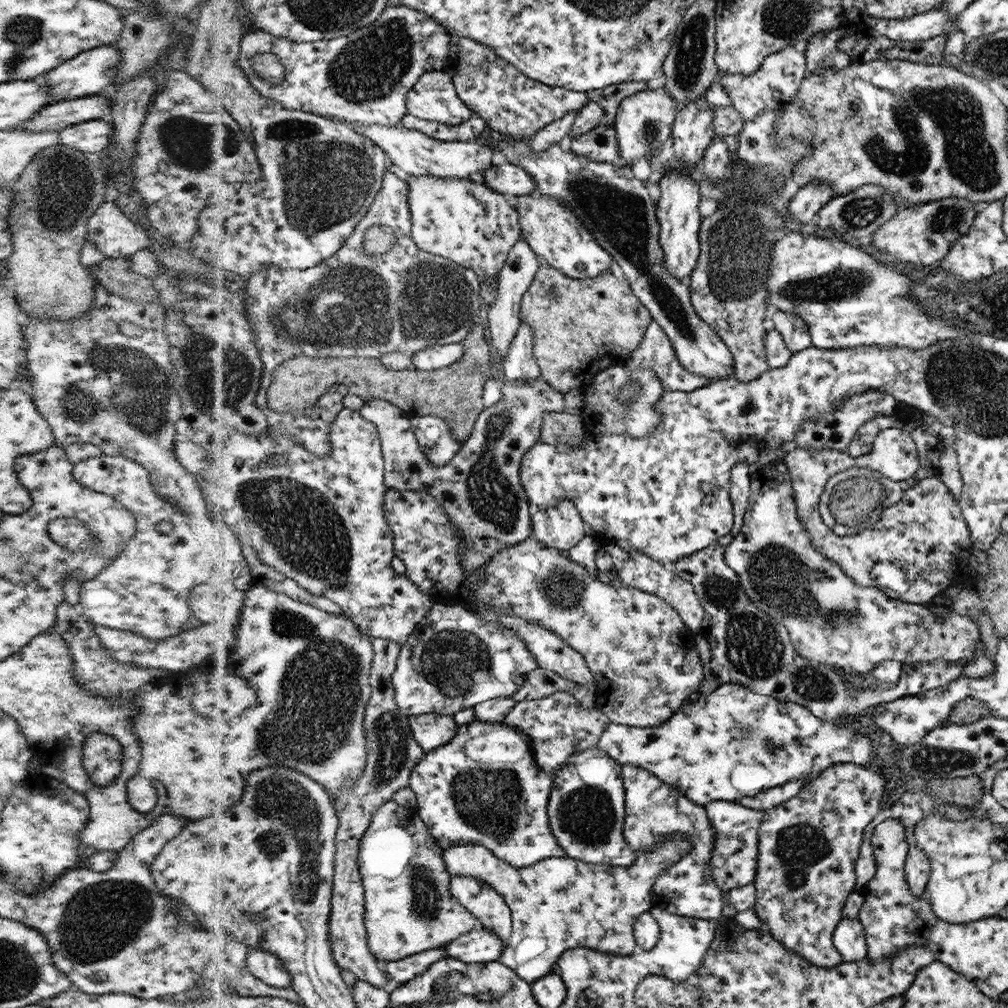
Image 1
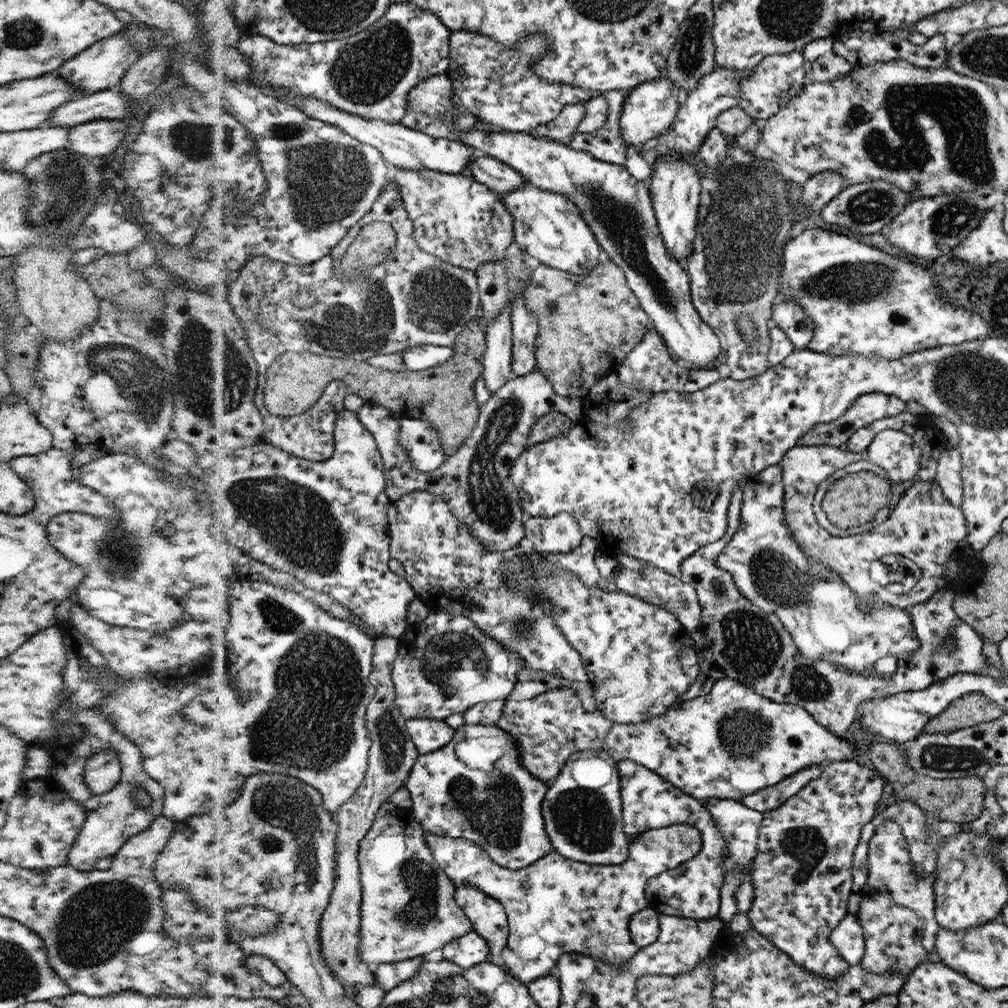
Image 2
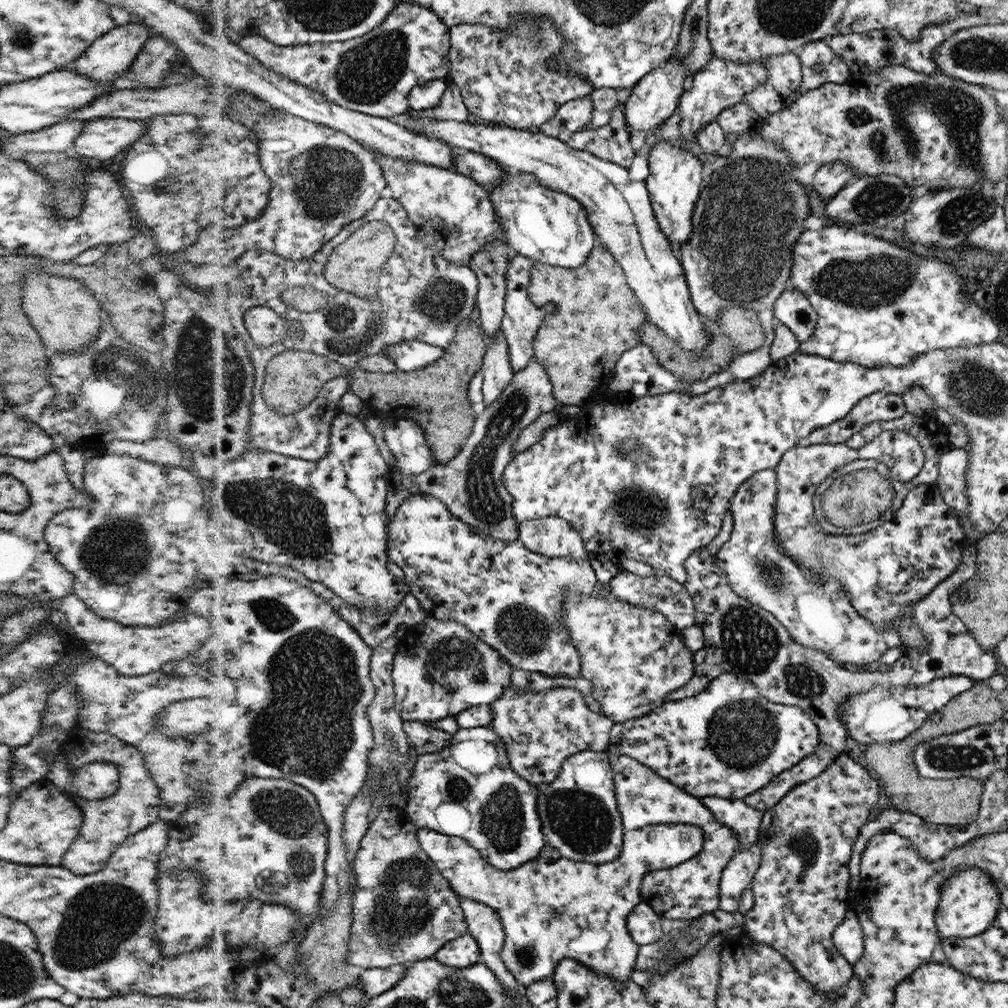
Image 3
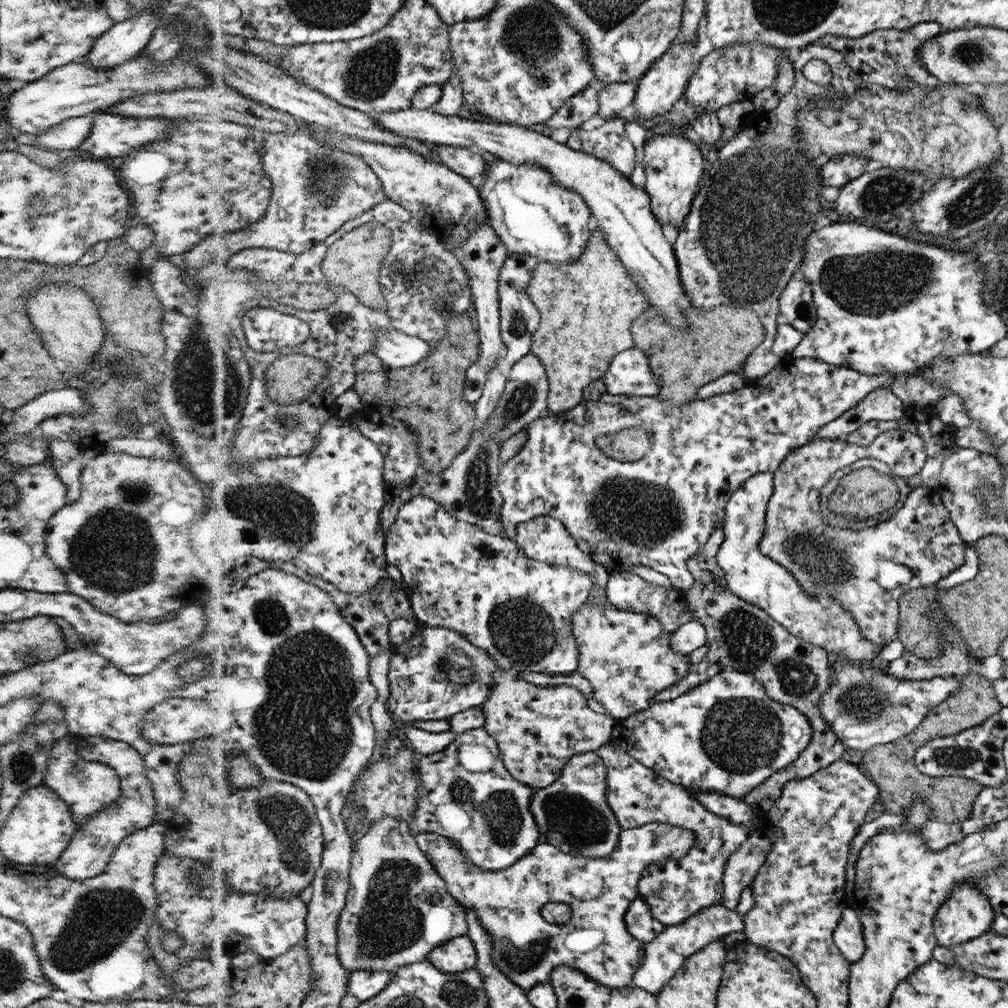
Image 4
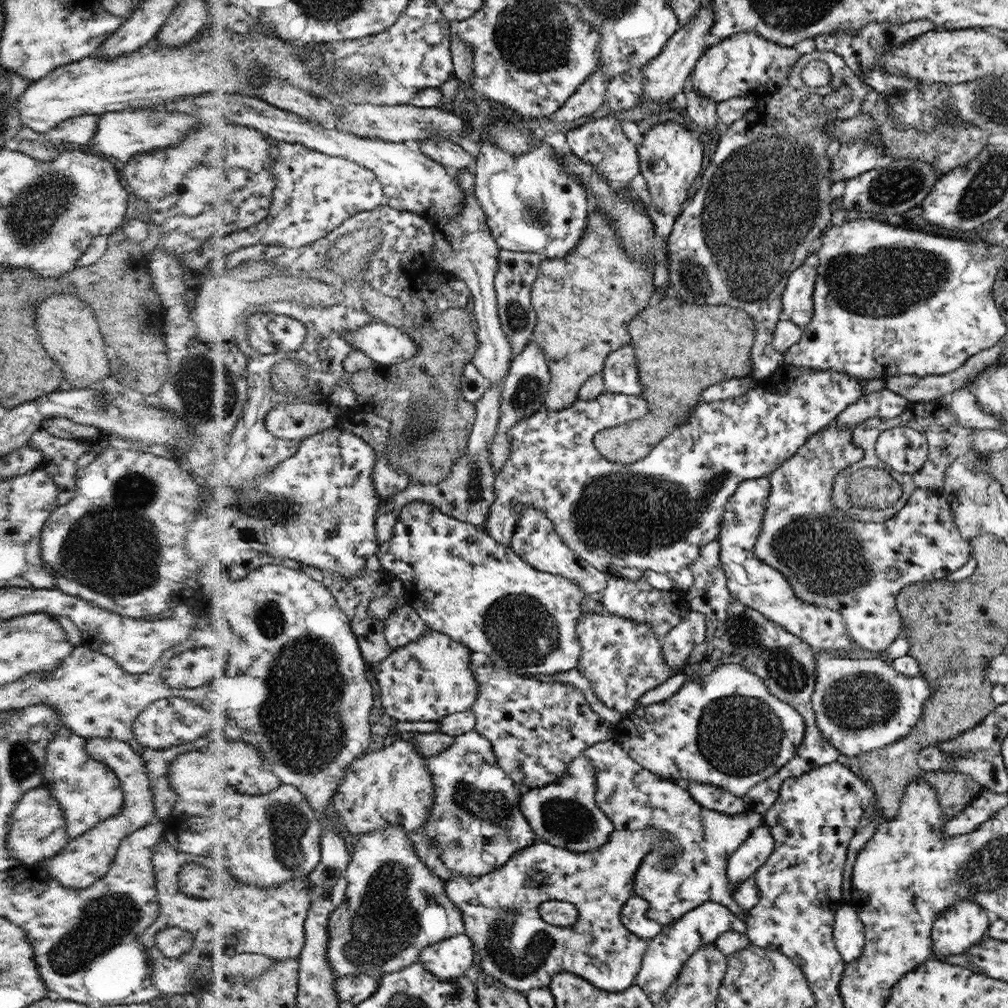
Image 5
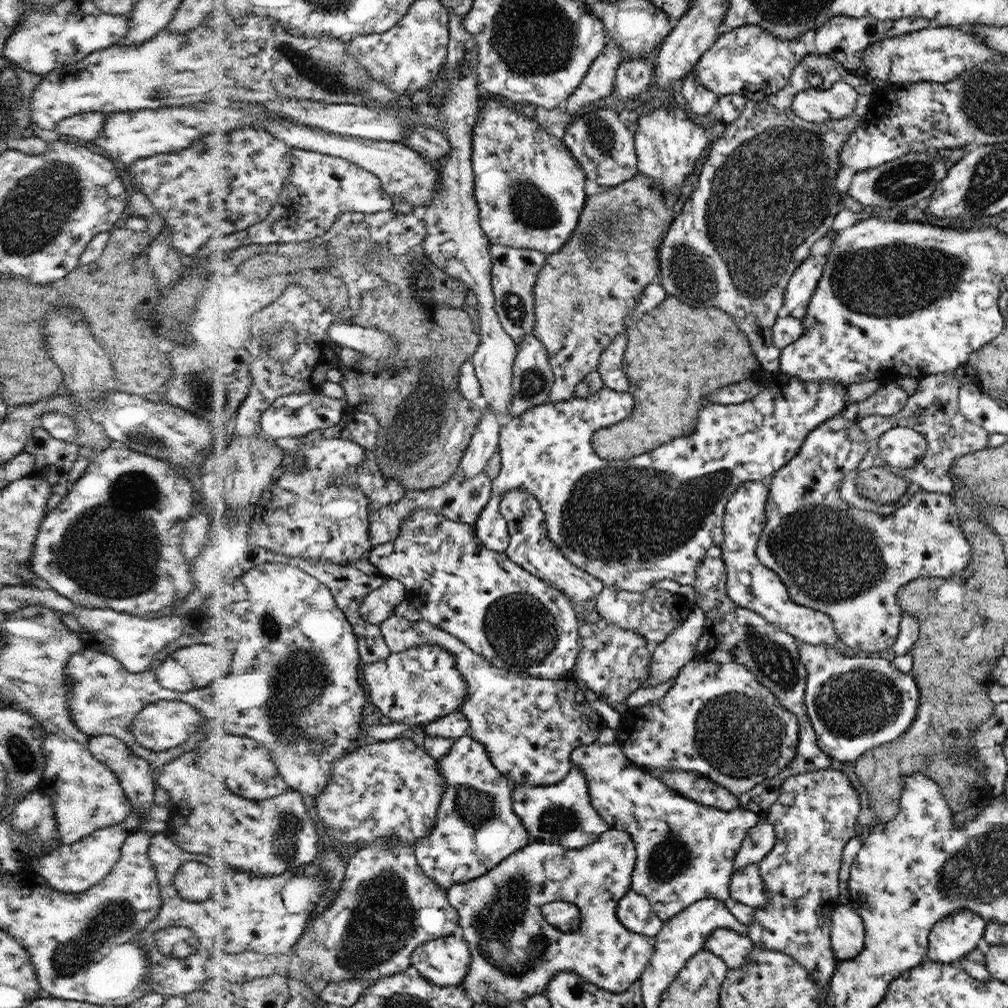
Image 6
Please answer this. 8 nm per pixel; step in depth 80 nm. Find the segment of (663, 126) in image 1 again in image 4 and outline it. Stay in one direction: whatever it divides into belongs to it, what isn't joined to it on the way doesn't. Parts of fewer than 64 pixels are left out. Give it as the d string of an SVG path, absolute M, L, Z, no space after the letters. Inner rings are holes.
M674 41L669 50L653 66L645 71L637 80L636 95L632 100L632 106L635 109L633 114L634 121L637 118L653 118L657 114L667 112L671 104L684 94L685 84L688 84L689 70L691 70L691 56L695 50L695 42L681 43Z

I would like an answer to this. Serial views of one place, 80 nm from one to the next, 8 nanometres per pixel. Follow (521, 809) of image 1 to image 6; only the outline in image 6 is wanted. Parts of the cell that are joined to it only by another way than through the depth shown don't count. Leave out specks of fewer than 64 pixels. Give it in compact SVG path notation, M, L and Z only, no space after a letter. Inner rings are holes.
M465 734L456 739L451 751L438 760L441 774L448 782L441 799L436 827L431 834L416 842L416 859L422 871L430 876L441 888L449 890L454 884L461 884L484 875L512 852L519 851L528 842L528 831L521 824L520 817L512 811L511 783L489 760L485 746Z

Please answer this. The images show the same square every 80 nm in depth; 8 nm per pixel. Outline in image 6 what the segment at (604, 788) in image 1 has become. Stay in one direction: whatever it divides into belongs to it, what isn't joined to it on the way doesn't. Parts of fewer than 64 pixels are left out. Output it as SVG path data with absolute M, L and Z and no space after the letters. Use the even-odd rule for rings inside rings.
M572 766L559 783L549 785L528 785L520 782L511 784L512 811L520 817L521 824L528 831L531 843L558 844L566 849L578 849L595 843L609 825L592 807L587 791L587 780L580 768Z

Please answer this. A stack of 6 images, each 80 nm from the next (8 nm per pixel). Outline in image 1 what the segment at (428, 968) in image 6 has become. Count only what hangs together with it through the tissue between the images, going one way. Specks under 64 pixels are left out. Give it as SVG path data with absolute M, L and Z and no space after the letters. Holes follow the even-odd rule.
M478 926L447 945L447 956L470 963L498 961L504 951L503 940L488 928Z

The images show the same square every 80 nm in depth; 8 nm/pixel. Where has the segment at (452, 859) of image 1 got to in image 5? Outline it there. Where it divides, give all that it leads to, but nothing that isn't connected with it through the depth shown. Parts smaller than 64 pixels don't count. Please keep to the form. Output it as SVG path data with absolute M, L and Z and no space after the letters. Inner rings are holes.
M642 828L641 830L621 829L620 831L613 830L609 840L599 850L589 852L571 852L569 849L559 848L557 845L550 845L547 843L541 843L535 841L531 847L525 847L517 854L513 854L507 862L497 867L495 870L488 872L481 876L454 876L451 880L446 881L446 889L449 898L457 905L457 908L461 909L463 915L463 921L465 924L465 936L471 937L473 950L477 952L477 956L481 957L481 964L479 968L485 977L491 977L495 981L499 981L505 989L511 989L517 993L525 994L528 991L532 991L537 988L548 987L551 983L553 975L558 973L570 973L579 976L581 979L587 981L593 985L593 987L599 988L606 992L620 992L625 991L627 988L632 987L636 981L637 971L640 970L641 964L643 964L644 953L648 949L648 940L635 936L632 932L629 932L620 920L620 912L623 908L623 904L635 894L634 892L634 880L635 874L643 862L643 858L647 856L651 847L658 845L661 841L666 839L666 834L660 832L659 828ZM547 901L563 901L573 904L577 911L577 918L571 926L559 928L547 924L539 913L539 906L541 903Z

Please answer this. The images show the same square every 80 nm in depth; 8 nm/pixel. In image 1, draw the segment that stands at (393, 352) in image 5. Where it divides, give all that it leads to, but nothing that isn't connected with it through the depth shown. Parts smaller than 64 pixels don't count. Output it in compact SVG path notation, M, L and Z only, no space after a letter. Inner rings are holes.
M462 343L433 345L412 355L413 368L434 371L459 362Z

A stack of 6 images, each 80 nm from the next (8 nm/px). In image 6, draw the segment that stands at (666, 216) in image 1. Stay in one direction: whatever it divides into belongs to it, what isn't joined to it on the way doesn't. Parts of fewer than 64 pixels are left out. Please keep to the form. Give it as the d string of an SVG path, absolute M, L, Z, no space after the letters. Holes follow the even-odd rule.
M673 102L669 104L669 107L660 105L637 117L635 151L639 158L639 171L654 183L661 185L664 191L677 191L676 199L679 196L683 180L689 176L691 168L697 164L697 158L701 156L705 145L719 139L726 126L721 118L715 119L713 124L707 124L705 128L701 128L699 124L691 121L680 113L679 108Z

